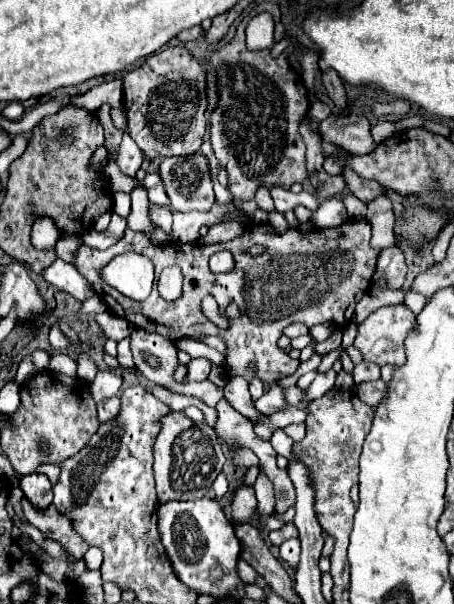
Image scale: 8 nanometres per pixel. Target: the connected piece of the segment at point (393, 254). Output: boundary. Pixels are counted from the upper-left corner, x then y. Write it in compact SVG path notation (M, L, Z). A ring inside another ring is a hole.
M393 246L393 248L387 248L387 250L381 252L379 262L377 262L377 270L375 270L375 276L373 276L373 282L385 280L389 290L399 290L403 286L405 274L407 274L405 256L403 256L401 250L397 250Z

